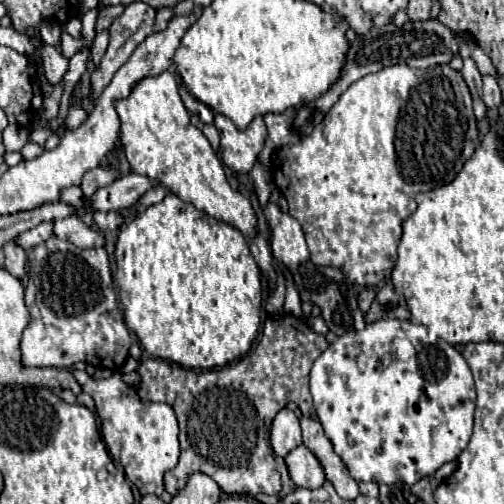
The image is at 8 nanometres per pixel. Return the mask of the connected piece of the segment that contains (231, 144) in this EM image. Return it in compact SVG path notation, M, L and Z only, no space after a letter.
M217 114L215 128L221 136L219 156L223 164L233 174L247 174L267 140L267 126L263 122L263 116L257 116L245 130L237 130L229 118Z

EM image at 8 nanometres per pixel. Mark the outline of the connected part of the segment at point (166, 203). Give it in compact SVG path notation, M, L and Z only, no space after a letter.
M169 194L169 196L165 196L163 202L145 208L145 212L137 214L132 222L120 229L115 250L115 262L117 262L115 284L119 288L120 303L123 304L123 310L125 310L125 324L127 324L127 328L131 328L137 334L139 344L145 352L149 352L155 358L177 362L185 368L217 368L217 366L225 366L225 364L247 354L247 350L251 348L251 342L259 334L259 324L261 324L261 316L259 316L263 304L261 270L249 252L245 236L233 224L227 224L223 220L215 220L209 214L197 210L191 202L185 202L179 196Z

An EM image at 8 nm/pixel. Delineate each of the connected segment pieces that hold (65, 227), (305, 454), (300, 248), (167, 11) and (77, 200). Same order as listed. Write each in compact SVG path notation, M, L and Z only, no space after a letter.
M67 216L63 220L55 220L55 236L75 244L81 250L103 248L105 236L99 230L93 230L81 222L79 216Z
M303 444L285 456L285 464L289 468L289 474L291 474L291 480L295 482L295 486L319 488L325 482L325 472L323 472L321 462Z
M275 202L267 204L265 218L271 228L269 244L273 250L273 258L285 264L289 270L295 270L301 262L307 262L309 250L303 238L301 224L293 216L281 212L281 208Z
M161 8L161 10L157 10L157 14L155 14L155 22L153 22L153 32L161 32L163 28L167 28L171 16L173 16L171 8Z
M67 188L67 190L63 190L61 192L61 202L65 202L65 204L69 204L69 206L73 206L73 208L77 208L77 210L81 210L83 208L83 192L81 192L81 188Z

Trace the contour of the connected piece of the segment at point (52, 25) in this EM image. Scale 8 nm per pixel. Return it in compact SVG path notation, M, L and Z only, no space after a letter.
M43 20L41 26L39 26L39 36L45 44L51 44L55 46L61 38L61 30L59 30L59 24L57 22L51 22L51 20Z

